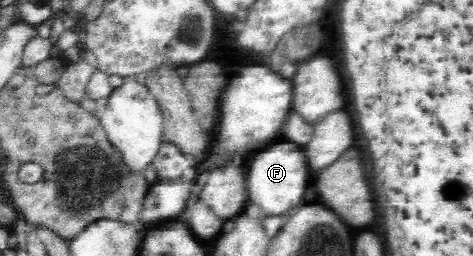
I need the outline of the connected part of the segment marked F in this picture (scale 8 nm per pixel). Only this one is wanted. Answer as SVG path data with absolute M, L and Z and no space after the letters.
M279 143L259 153L247 167L245 185L249 203L261 207L265 215L283 215L293 207L299 207L307 195L309 167L305 154L295 143Z

